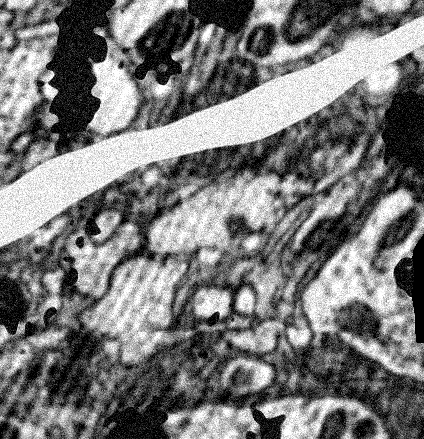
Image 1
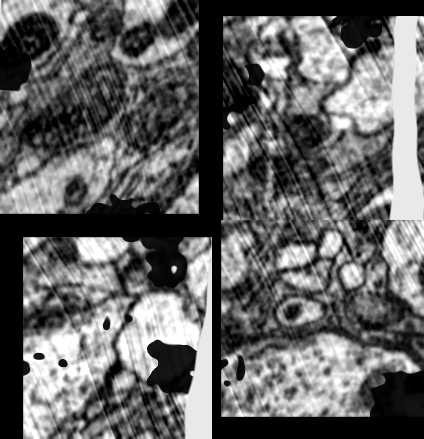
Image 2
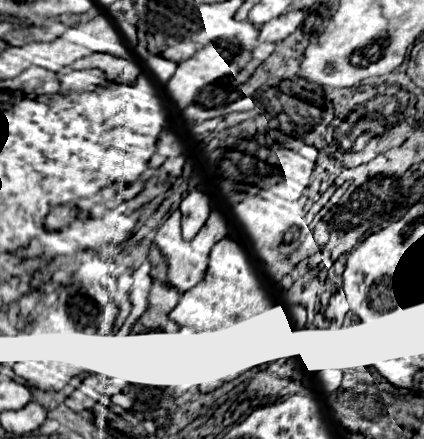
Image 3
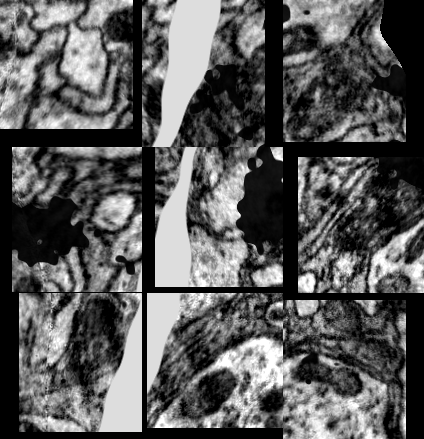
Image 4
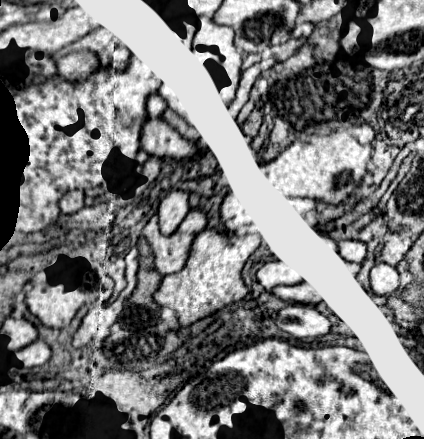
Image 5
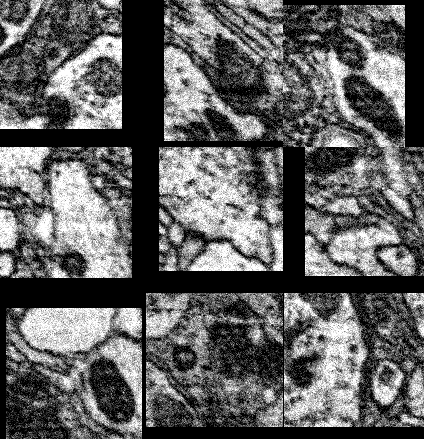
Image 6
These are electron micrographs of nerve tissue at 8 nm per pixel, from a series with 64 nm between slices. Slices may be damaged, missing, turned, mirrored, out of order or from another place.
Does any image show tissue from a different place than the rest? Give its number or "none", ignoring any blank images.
none

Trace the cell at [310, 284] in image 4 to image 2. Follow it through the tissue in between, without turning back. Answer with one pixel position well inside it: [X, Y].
[331, 244]

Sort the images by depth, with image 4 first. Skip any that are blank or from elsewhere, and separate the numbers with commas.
4, 5, 3, 6, 1, 2

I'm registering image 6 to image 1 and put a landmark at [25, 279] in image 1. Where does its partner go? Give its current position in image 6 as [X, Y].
[355, 174]

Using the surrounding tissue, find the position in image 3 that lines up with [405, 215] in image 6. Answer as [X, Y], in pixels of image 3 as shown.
[147, 209]

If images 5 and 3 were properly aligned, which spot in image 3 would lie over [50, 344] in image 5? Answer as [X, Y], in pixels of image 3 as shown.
[51, 408]

